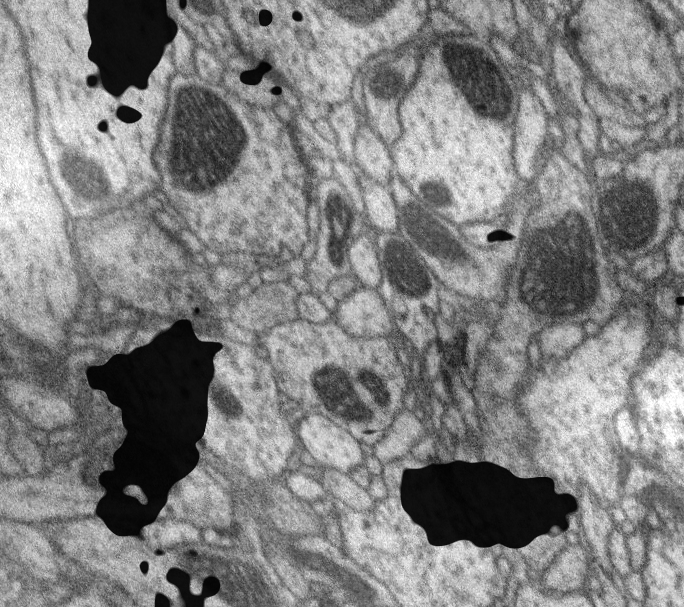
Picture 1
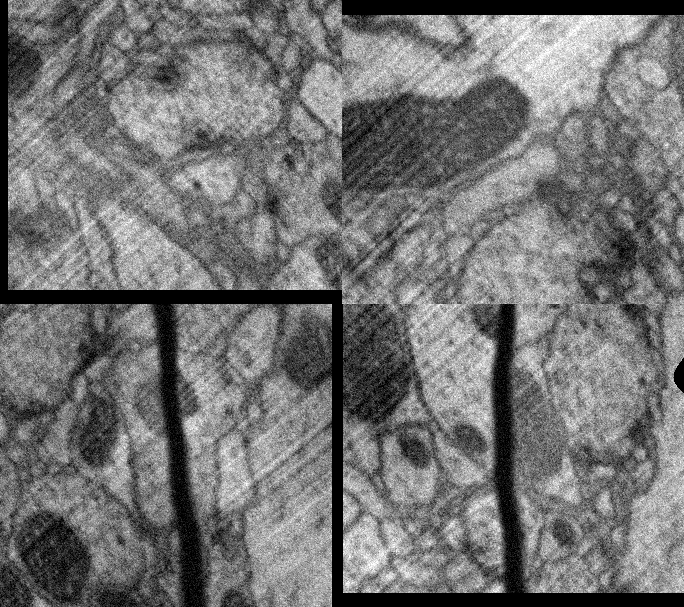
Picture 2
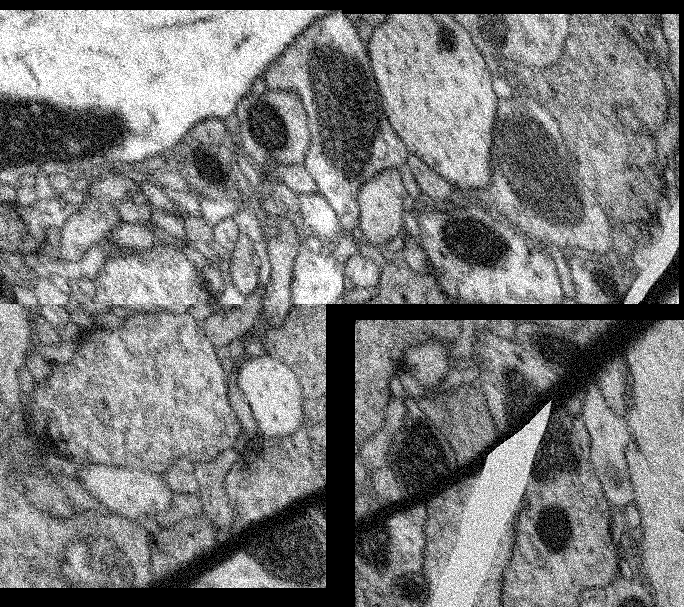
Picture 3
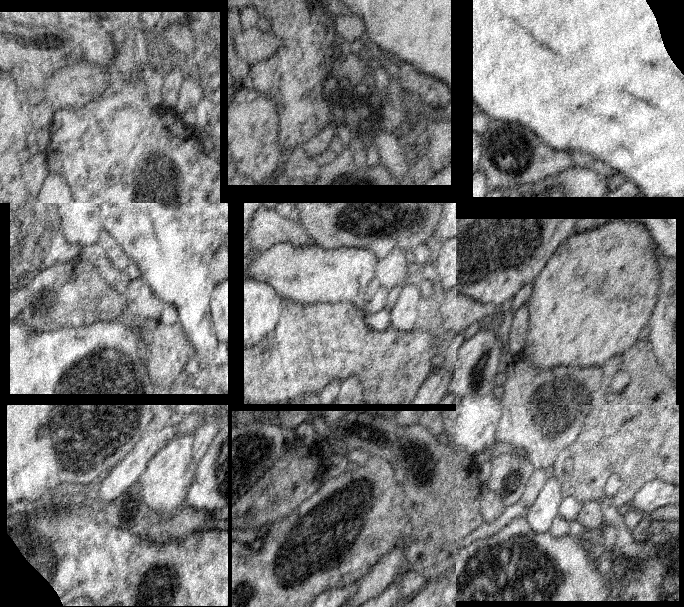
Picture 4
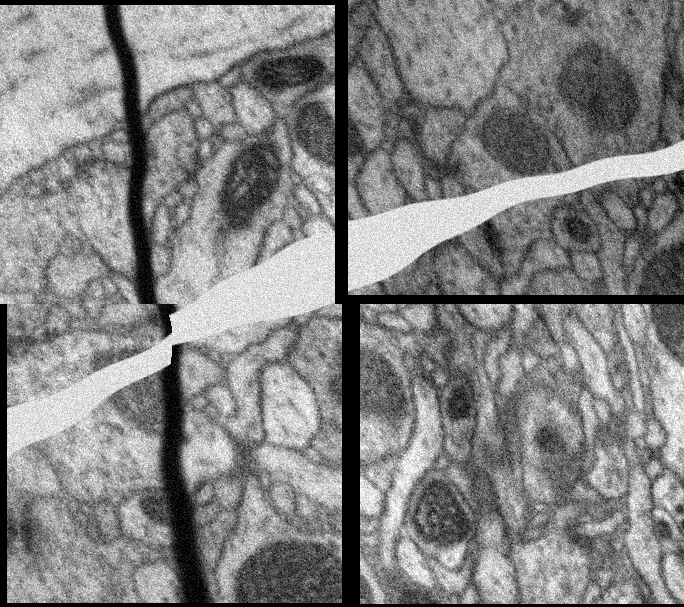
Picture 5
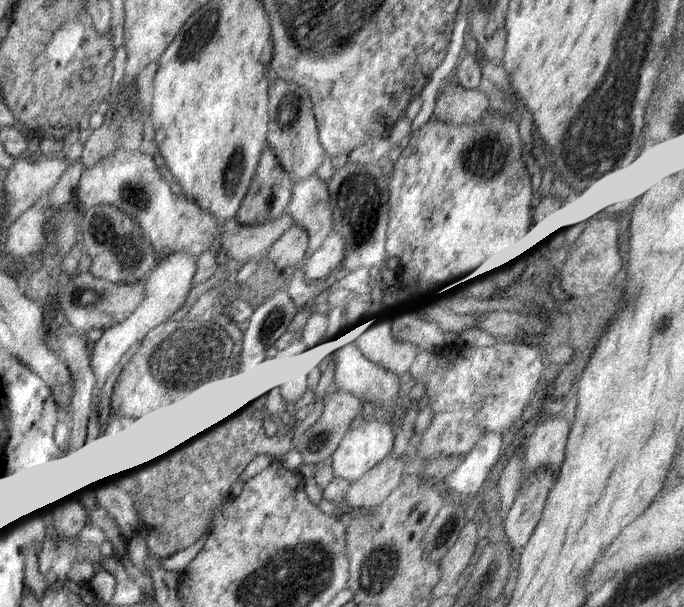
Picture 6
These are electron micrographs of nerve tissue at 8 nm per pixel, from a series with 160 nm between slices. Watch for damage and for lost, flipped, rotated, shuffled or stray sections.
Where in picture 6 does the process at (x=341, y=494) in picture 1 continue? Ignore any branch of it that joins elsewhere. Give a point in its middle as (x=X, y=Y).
(x=373, y=486)

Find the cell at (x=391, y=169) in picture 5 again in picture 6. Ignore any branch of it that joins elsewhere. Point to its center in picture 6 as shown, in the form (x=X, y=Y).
(x=291, y=138)

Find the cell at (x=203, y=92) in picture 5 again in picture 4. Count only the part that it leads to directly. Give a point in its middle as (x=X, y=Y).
(x=444, y=137)

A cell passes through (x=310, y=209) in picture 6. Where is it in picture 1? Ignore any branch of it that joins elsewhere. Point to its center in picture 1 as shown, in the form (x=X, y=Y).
(x=375, y=157)

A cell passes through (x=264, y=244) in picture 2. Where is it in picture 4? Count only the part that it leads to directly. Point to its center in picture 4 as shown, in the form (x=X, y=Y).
(x=140, y=300)

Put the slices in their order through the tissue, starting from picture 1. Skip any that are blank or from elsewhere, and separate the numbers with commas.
1, 6, 2, 3, 4, 5

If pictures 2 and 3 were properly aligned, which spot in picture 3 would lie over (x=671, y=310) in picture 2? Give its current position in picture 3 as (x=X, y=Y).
(x=663, y=34)

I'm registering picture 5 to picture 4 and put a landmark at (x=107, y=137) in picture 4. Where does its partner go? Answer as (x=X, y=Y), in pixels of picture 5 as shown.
(x=113, y=427)

